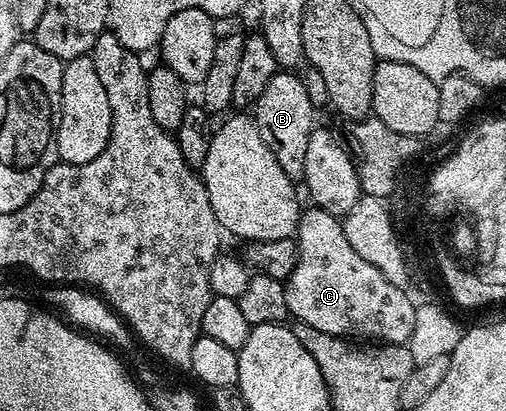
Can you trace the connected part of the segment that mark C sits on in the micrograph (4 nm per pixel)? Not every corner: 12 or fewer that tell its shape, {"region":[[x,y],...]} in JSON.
{"region":[[306,207],[284,281],[294,321],[408,345],[415,300]]}

